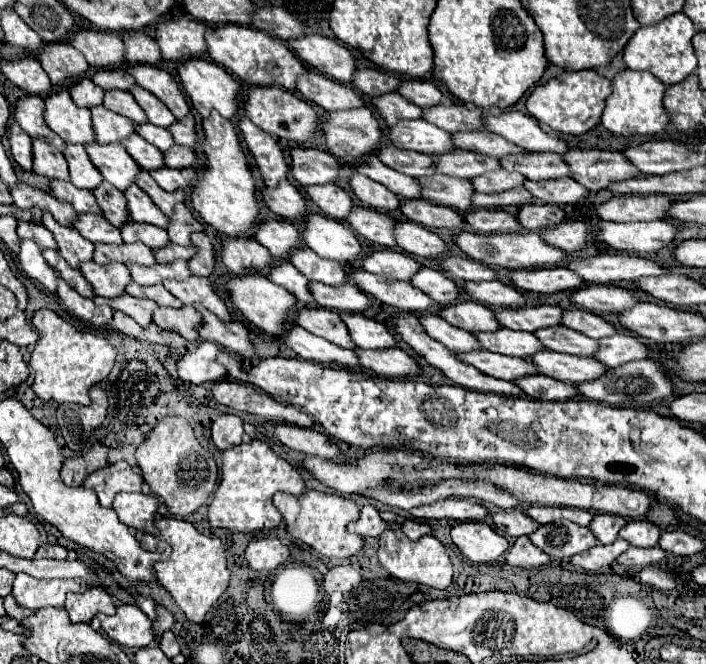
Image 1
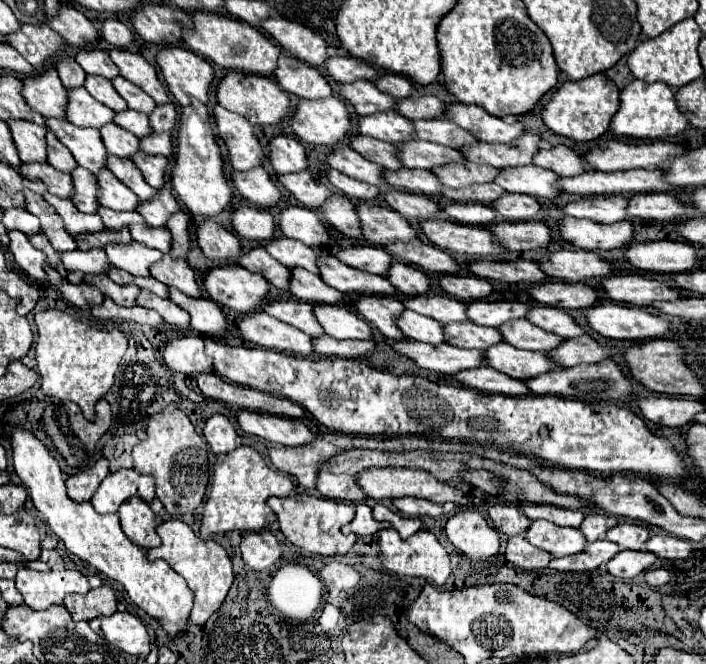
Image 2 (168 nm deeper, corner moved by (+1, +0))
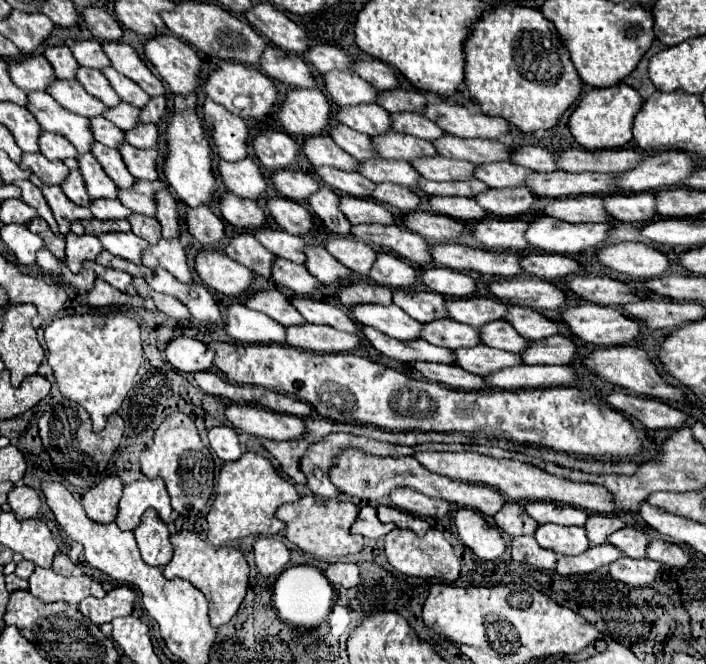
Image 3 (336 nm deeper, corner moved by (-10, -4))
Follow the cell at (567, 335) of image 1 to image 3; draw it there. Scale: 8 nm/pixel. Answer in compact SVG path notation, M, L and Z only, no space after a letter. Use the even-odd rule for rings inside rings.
M506 320L490 322L490 324L482 326L478 332L480 332L482 344L488 344L498 350L522 354L524 348L532 346L532 340L524 340L524 336L520 336Z

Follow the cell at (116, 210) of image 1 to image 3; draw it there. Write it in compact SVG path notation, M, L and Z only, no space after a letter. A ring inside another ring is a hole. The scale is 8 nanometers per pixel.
M70 170L70 176L68 176L66 182L62 184L62 190L64 190L64 194L66 194L74 204L84 206L84 208L90 206L90 196L88 196L88 192L86 192L86 188L84 188L84 178L80 176L78 170Z

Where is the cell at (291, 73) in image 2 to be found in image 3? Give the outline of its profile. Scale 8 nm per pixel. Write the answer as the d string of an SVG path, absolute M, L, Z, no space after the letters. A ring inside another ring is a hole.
M268 46L262 58L262 70L266 76L280 80L294 88L318 88L316 78L310 72L310 66L304 62L304 58L284 52L282 48Z

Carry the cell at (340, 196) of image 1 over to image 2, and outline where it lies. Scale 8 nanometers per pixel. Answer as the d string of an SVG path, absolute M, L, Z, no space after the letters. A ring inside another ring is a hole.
M293 172L293 174L277 174L277 180L281 186L289 190L295 200L299 200L303 206L317 210L329 196L329 188L321 182L317 182L309 172Z

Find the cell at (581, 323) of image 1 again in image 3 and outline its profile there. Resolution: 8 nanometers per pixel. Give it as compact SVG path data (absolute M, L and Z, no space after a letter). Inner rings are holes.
M510 306L504 320L508 320L524 338L530 340L544 340L548 336L560 334L560 324L556 320L550 320L532 308Z

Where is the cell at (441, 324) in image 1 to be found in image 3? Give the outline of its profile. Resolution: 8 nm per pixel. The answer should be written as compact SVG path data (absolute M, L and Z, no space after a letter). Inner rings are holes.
M378 304L356 306L352 310L352 316L358 324L372 326L398 340L418 340L424 328L424 324L420 324L418 320L412 320L396 304L392 306L378 306Z

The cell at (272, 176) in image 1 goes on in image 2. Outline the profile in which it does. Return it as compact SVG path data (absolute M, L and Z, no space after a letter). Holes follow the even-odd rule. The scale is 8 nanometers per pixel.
M221 106L213 108L213 116L217 122L217 134L227 146L227 158L235 170L249 170L261 164L263 148L253 132L253 126Z

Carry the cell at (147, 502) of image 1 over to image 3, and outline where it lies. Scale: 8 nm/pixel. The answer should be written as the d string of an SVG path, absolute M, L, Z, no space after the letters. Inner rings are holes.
M148 508L140 520L140 524L134 528L136 542L140 548L140 554L146 564L150 566L166 566L172 558L172 544L170 544L170 532L168 526L160 520L158 512Z

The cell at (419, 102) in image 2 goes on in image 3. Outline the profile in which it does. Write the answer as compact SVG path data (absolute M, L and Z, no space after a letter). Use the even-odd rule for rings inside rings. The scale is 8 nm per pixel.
M396 88L392 92L380 92L378 104L382 108L386 108L390 114L396 114L396 112L398 114L400 112L416 112L416 114L422 114L424 108L428 106L428 100L420 92Z

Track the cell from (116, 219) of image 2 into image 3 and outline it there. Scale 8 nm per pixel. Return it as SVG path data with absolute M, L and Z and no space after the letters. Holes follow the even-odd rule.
M98 198L98 200L92 200L90 204L90 210L96 218L102 218L102 220L110 220L110 218L128 218L132 214L130 208L126 208L120 200L104 200L104 198Z

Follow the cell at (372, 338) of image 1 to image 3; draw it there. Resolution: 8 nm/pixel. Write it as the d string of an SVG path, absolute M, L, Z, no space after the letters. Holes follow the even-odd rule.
M290 298L296 310L312 324L326 324L342 332L360 332L360 326L338 306L312 298Z

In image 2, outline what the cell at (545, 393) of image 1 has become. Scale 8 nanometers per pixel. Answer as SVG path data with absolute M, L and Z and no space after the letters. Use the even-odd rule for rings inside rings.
M481 366L481 368L469 368L467 372L457 372L453 374L453 378L473 390L481 390L481 392L497 392L497 394L511 394L511 396L521 396L527 394L529 388L525 388L525 382L521 380L513 380L489 366Z

